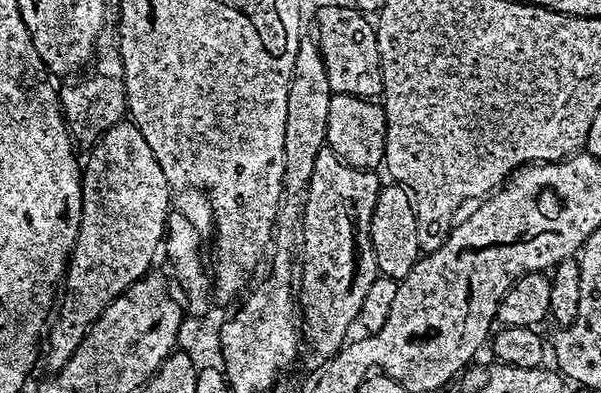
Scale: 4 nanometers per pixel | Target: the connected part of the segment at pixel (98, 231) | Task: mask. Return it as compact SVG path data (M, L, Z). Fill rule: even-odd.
M133 122L114 124L105 135L95 141L90 152L91 157L85 160L85 167L82 169L83 213L79 236L75 240L75 248L71 251L65 273L67 297L64 300L62 297L45 340L45 360L47 356L47 364L51 370L63 368L65 362L69 362L73 350L81 346L85 334L91 331L97 317L131 284L149 272L152 267L150 264L155 260L155 251L158 248L160 251L164 243L167 217L173 208L173 193L165 178L165 170L161 170L161 162L153 158L153 150L149 150L145 134L141 134L141 130Z

